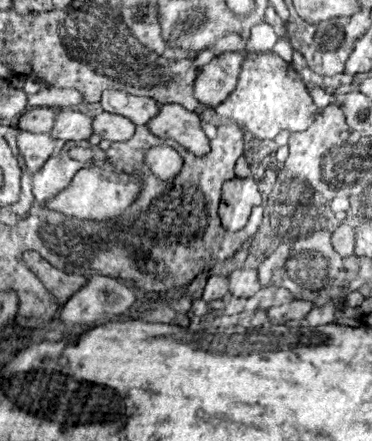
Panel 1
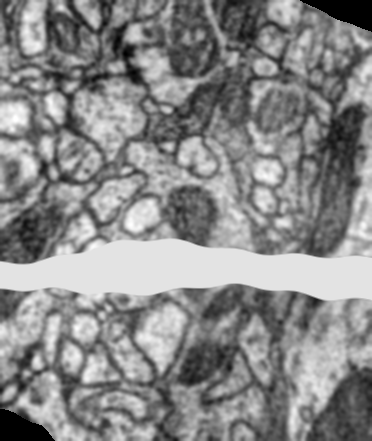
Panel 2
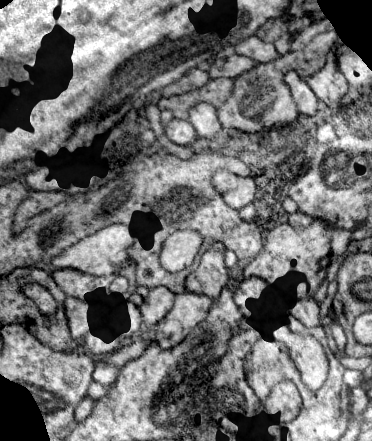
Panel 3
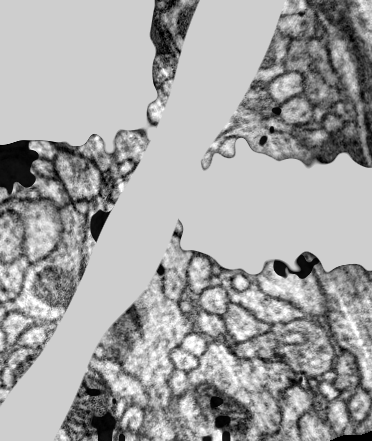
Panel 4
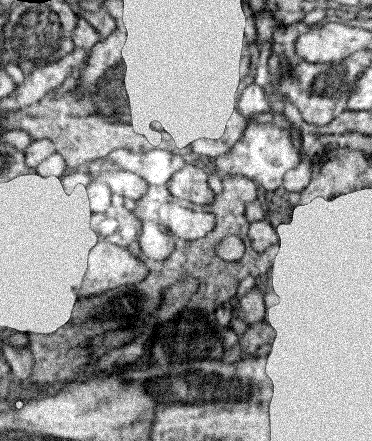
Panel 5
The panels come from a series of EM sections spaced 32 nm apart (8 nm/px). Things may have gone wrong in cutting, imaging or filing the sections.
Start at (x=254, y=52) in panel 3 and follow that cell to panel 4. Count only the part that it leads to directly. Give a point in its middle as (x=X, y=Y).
(x=296, y=0)

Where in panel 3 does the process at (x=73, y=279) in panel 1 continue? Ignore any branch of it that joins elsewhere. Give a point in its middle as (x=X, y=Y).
(x=36, y=202)

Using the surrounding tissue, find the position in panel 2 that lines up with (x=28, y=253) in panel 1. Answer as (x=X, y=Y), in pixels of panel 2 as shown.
(x=206, y=398)

